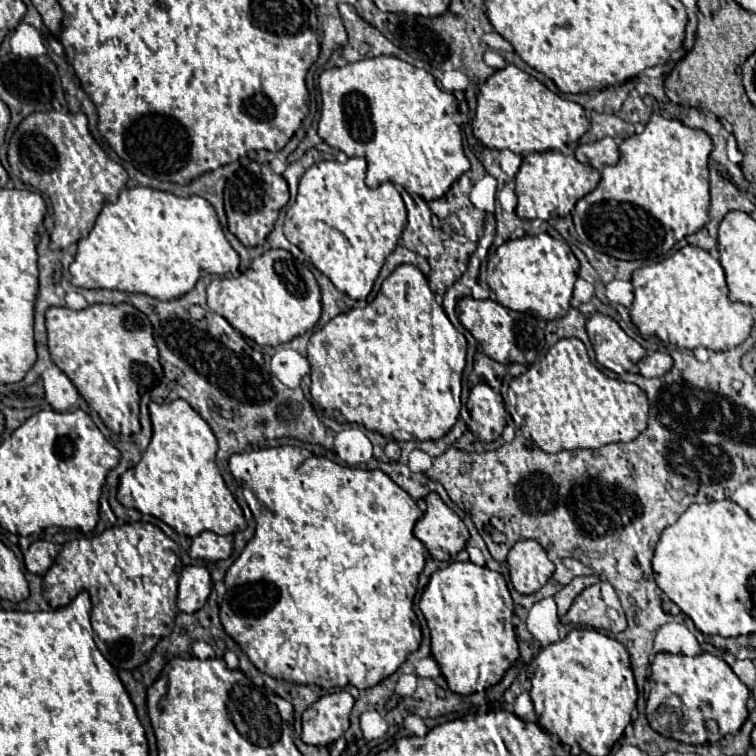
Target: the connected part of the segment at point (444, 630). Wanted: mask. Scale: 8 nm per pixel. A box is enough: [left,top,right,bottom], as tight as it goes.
[419,561,519,693]

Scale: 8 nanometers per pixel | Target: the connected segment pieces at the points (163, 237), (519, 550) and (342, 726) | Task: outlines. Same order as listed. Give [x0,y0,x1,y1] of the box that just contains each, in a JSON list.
[[71,187,239,301],[507,539,553,595],[301,691,353,745]]

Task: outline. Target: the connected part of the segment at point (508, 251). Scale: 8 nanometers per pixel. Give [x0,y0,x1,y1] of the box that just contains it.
[487,233,579,319]

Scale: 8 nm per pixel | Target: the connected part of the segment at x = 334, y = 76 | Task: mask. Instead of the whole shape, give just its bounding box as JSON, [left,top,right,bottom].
[319,57,469,201]

